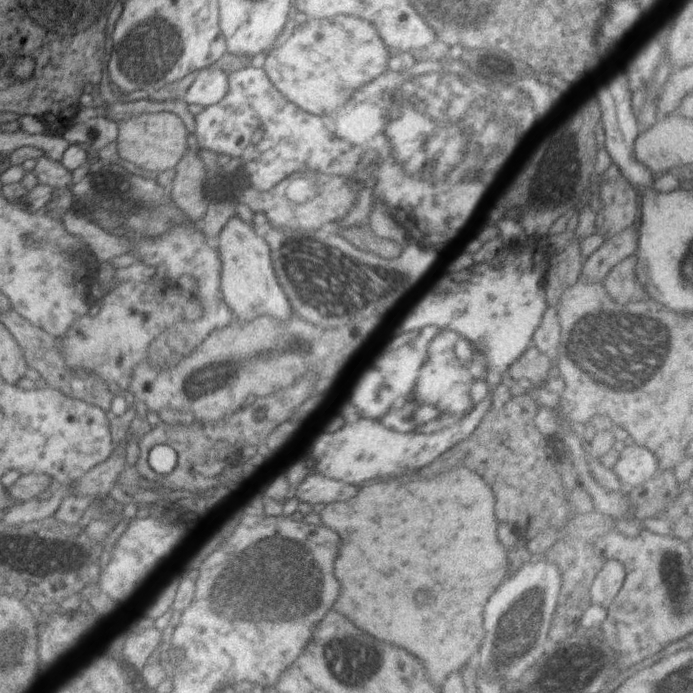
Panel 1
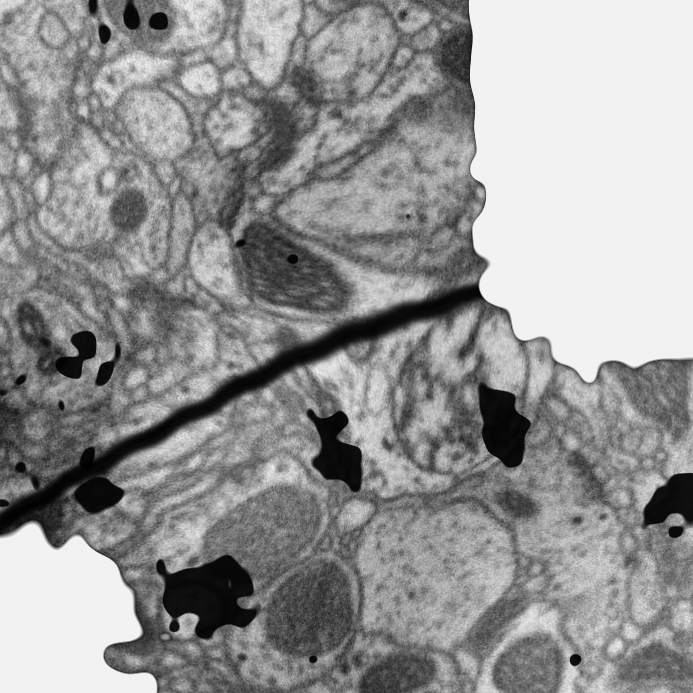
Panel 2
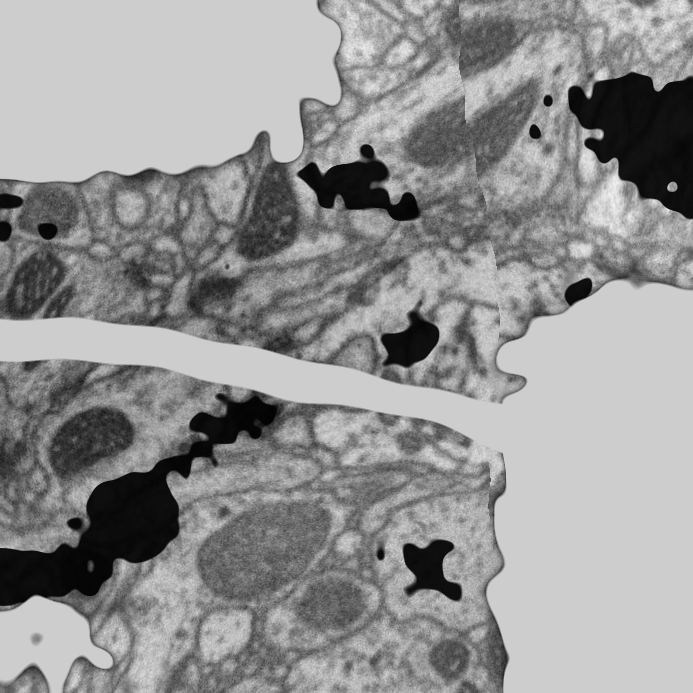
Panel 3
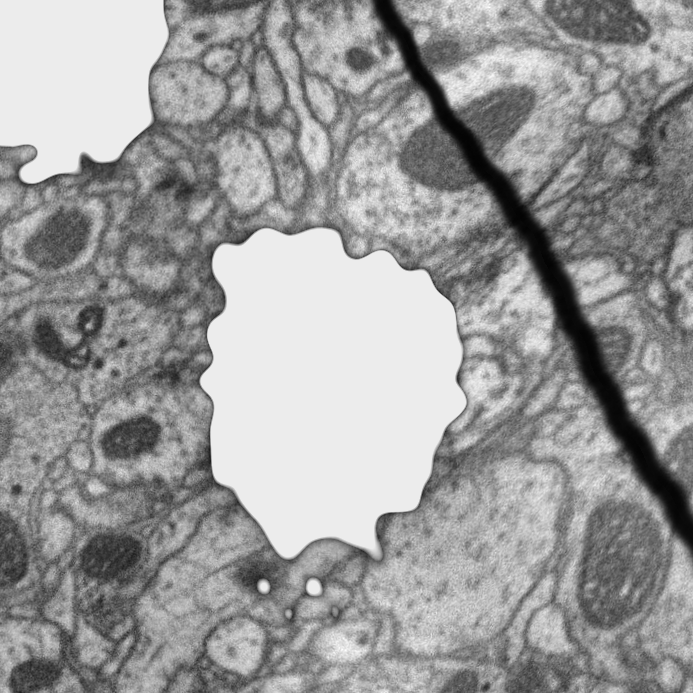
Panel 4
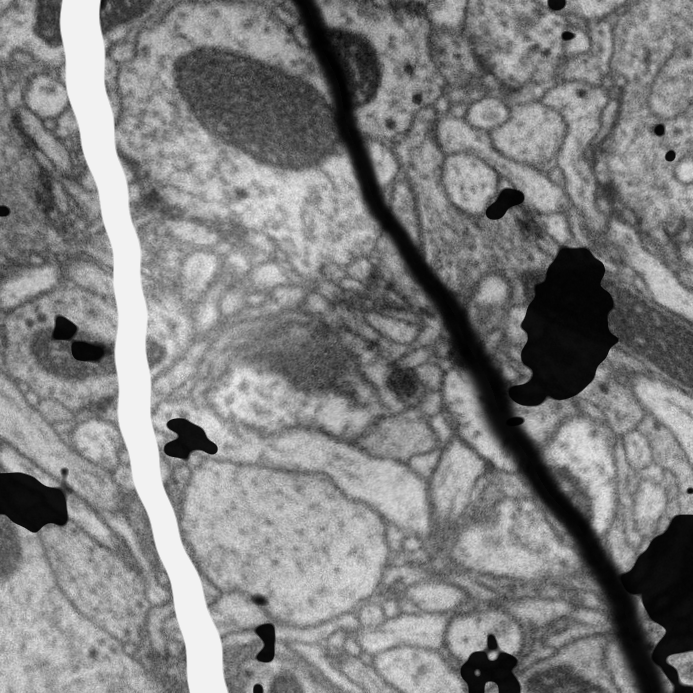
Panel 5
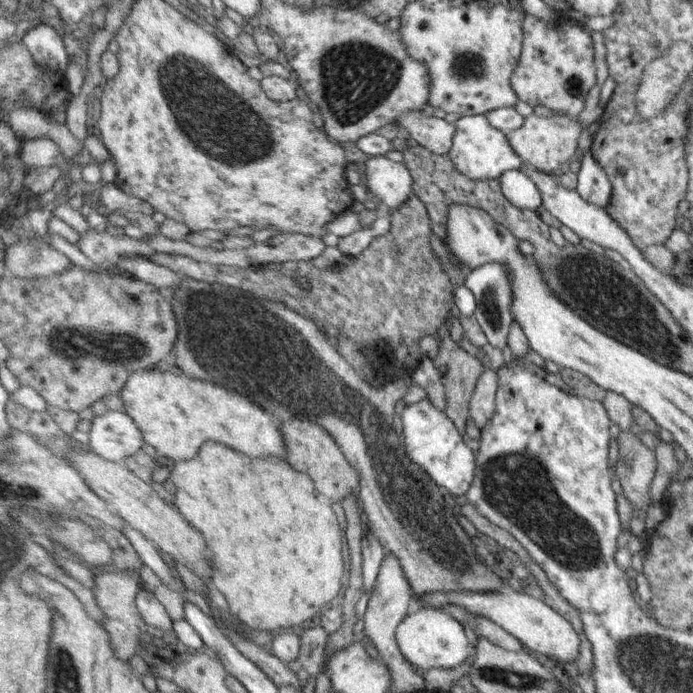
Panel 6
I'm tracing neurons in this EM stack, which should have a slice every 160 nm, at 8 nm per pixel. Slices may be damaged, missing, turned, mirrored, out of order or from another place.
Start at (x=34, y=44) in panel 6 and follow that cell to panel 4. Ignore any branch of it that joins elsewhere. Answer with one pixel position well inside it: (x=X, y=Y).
(x=604, y=110)

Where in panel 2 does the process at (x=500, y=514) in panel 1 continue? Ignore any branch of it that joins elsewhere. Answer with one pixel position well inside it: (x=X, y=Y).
(x=565, y=529)

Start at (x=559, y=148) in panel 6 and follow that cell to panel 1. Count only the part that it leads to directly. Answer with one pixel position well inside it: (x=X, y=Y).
(x=158, y=141)

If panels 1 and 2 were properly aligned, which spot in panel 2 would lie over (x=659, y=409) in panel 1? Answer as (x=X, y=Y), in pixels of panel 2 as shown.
(x=689, y=441)

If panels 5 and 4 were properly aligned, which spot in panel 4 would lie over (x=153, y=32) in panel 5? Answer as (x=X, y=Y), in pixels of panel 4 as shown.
(x=570, y=47)

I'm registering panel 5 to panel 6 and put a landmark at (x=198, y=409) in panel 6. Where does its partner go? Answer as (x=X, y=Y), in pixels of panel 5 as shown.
(x=217, y=410)

